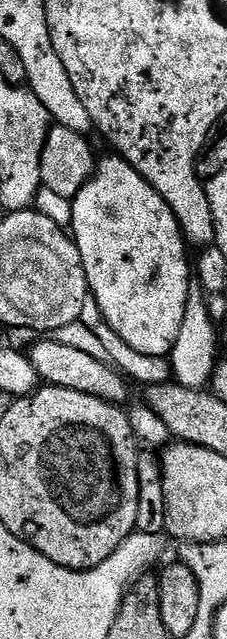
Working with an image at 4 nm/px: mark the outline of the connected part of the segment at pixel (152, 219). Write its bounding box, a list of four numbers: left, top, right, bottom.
[71,157,191,359]

